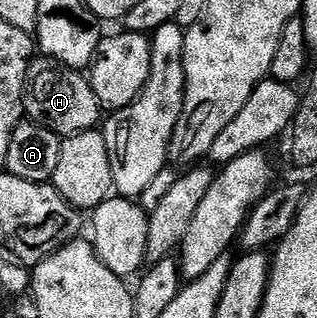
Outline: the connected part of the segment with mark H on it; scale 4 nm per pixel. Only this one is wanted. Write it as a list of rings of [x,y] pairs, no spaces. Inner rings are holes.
[[[49,58],[30,61],[26,75],[24,112],[33,123],[44,126],[63,138],[95,131],[104,116],[104,109],[99,104],[89,79],[79,69],[69,68]]]

